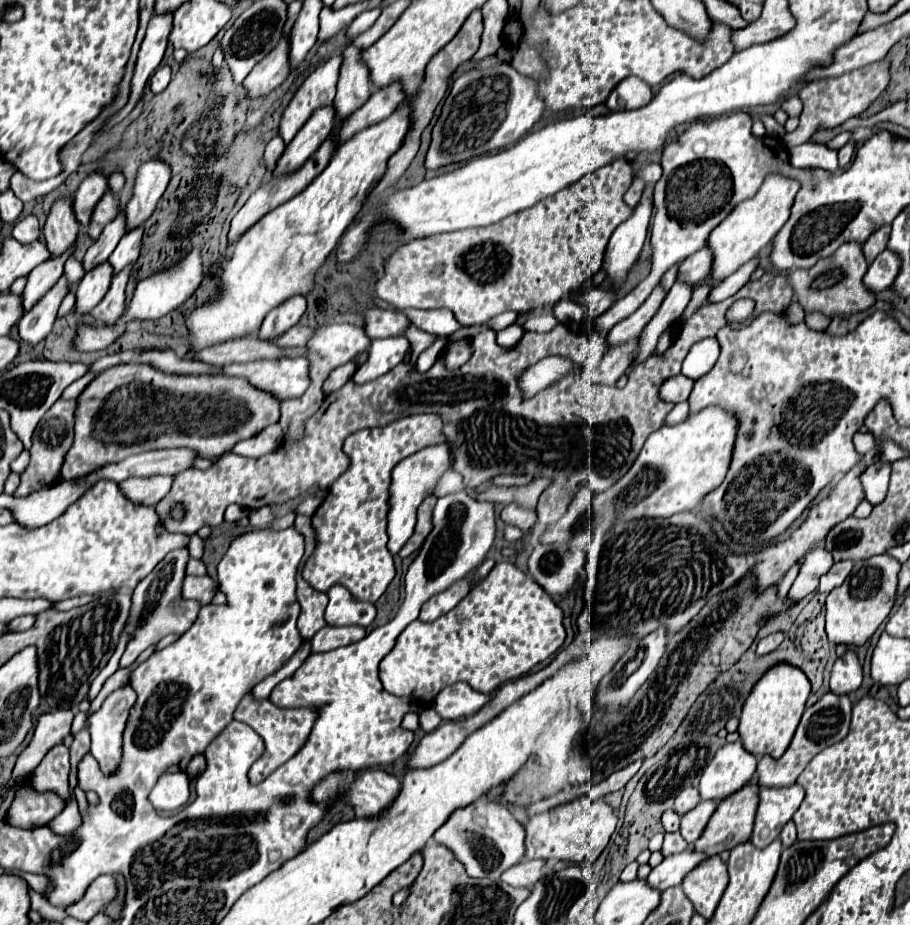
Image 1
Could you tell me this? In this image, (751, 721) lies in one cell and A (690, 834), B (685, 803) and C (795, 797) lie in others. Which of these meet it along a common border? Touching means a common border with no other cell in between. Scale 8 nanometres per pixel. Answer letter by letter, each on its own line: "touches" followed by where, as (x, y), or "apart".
A: apart
B: apart
C: apart

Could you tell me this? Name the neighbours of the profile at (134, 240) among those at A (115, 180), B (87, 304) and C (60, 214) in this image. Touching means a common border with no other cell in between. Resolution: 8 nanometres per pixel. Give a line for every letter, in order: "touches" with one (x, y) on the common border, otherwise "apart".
A: apart
B: touches (111, 266)
C: apart

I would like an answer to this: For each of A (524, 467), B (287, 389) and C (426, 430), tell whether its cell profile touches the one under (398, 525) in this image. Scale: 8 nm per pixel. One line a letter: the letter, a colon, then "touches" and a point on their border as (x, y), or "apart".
A: touches (449, 453)
B: apart
C: touches (388, 491)

